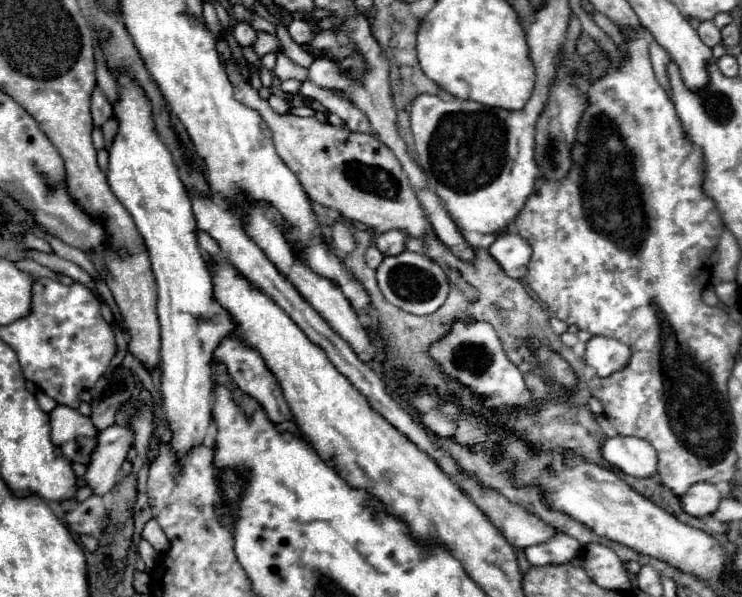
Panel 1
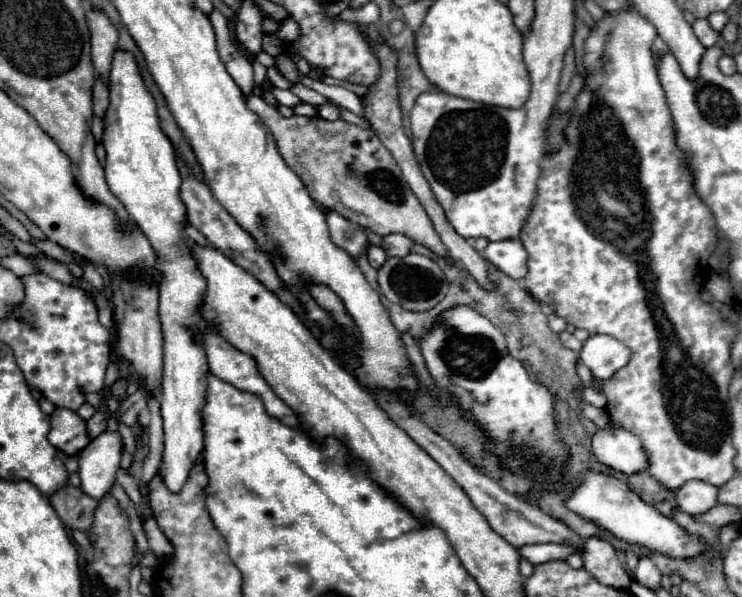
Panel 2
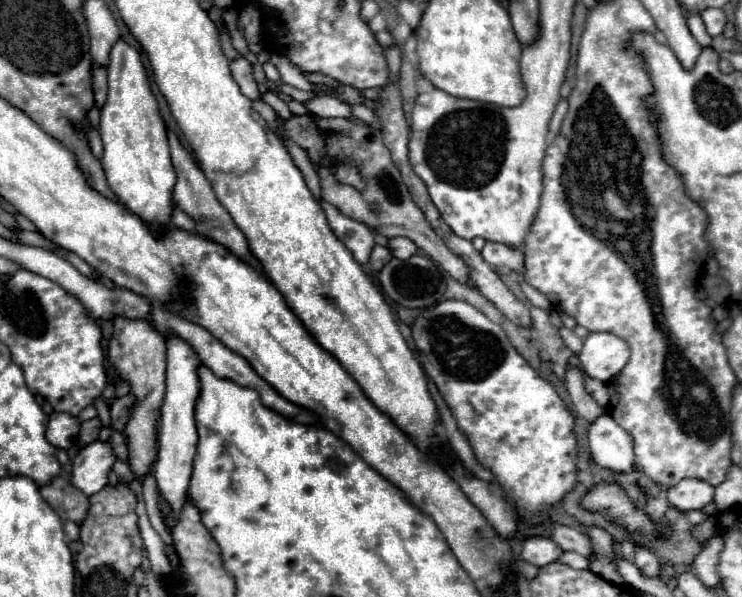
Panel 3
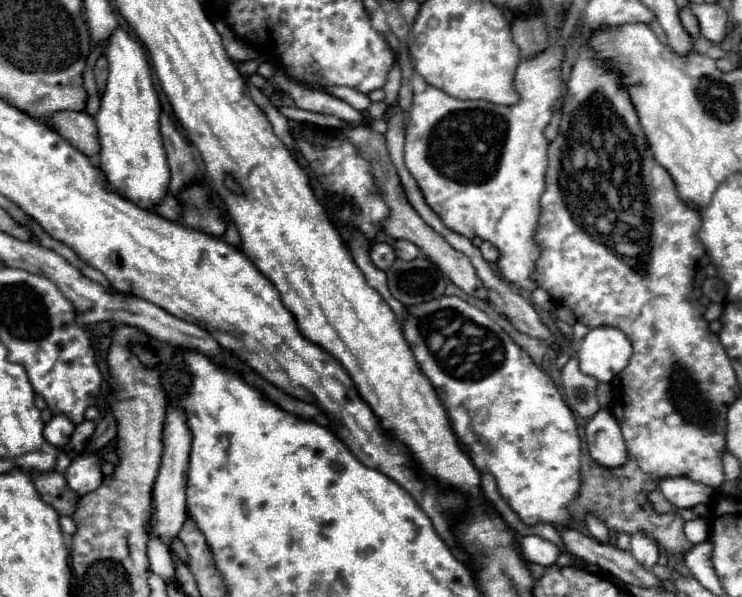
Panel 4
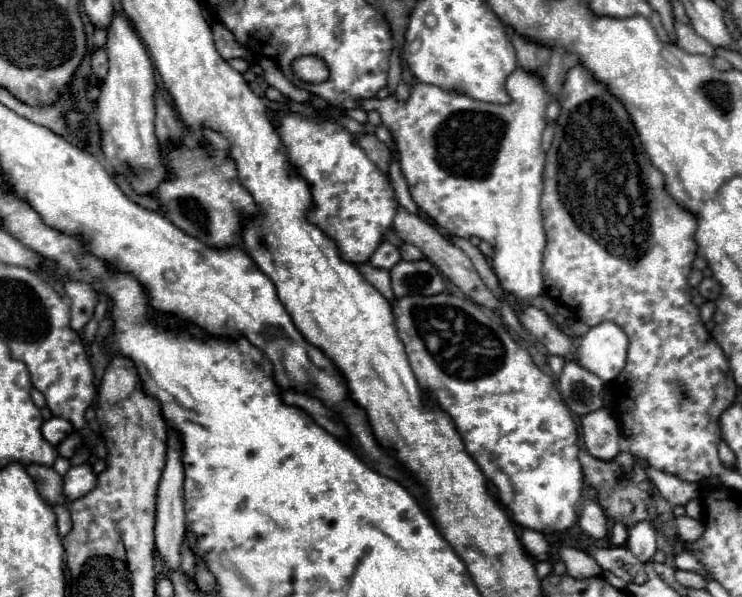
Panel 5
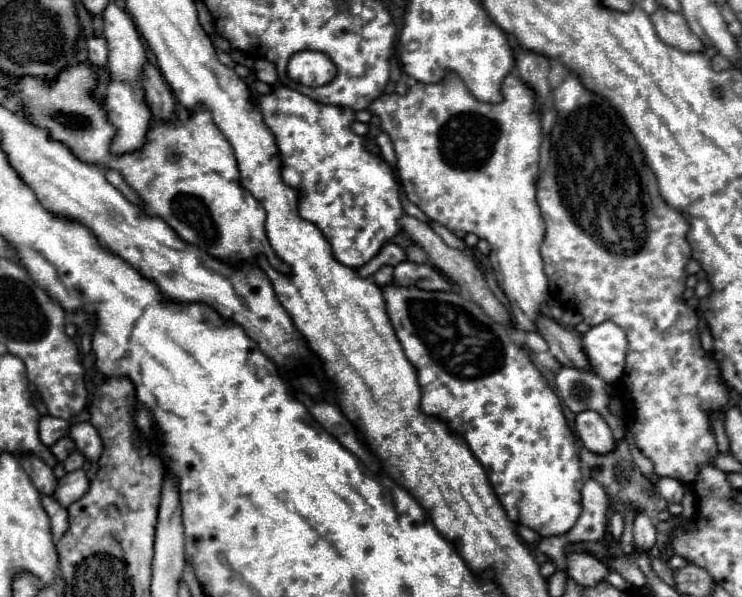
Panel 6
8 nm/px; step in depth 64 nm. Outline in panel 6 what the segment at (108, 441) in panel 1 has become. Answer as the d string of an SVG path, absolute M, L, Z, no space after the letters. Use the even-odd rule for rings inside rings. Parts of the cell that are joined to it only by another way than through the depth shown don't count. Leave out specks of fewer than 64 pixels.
M74 470L68 472L64 478L60 478L58 488L54 492L54 498L62 504L62 506L70 506L72 502L76 502L80 496L84 496L84 492L88 492L88 476L84 470Z

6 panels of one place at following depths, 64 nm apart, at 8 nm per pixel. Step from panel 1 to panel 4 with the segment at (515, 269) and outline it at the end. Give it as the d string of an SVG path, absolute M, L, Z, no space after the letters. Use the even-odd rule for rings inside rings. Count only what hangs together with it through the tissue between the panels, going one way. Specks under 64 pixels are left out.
M482 242L480 250L482 250L484 260L488 260L490 264L496 264L496 262L500 260L500 252L498 252L498 248L496 248L496 246L492 246L490 242Z

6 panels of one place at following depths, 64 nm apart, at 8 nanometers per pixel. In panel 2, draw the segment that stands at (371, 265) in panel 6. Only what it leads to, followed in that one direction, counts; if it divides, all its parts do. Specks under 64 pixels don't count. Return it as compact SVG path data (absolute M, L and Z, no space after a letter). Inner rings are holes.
M370 246L368 248L368 252L366 252L366 256L368 256L368 262L372 264L372 268L380 268L384 262L386 262L386 252L380 248L380 246Z

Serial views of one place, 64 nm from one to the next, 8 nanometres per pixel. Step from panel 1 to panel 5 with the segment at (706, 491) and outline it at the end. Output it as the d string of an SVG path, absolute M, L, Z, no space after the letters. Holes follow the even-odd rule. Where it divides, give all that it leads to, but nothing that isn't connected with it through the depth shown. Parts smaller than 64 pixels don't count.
M646 466L646 472L648 472L650 480L654 482L654 486L658 488L658 492L674 506L686 506L690 500L700 498L700 484L680 480L678 476L664 474L664 472L658 472L648 466Z

